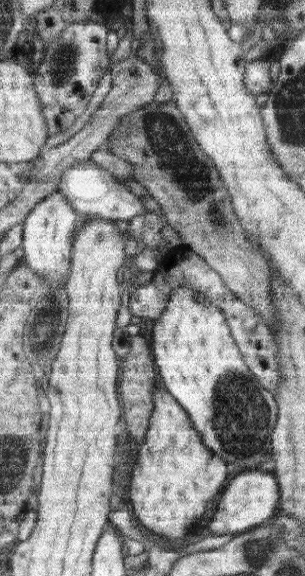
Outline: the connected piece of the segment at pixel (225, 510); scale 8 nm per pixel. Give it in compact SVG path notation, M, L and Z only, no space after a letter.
M253 470L239 474L231 486L225 490L225 498L219 502L219 512L212 517L207 530L213 535L235 535L245 533L260 525L269 523L275 516L282 513L282 486L279 484L277 475L269 474L263 470Z

